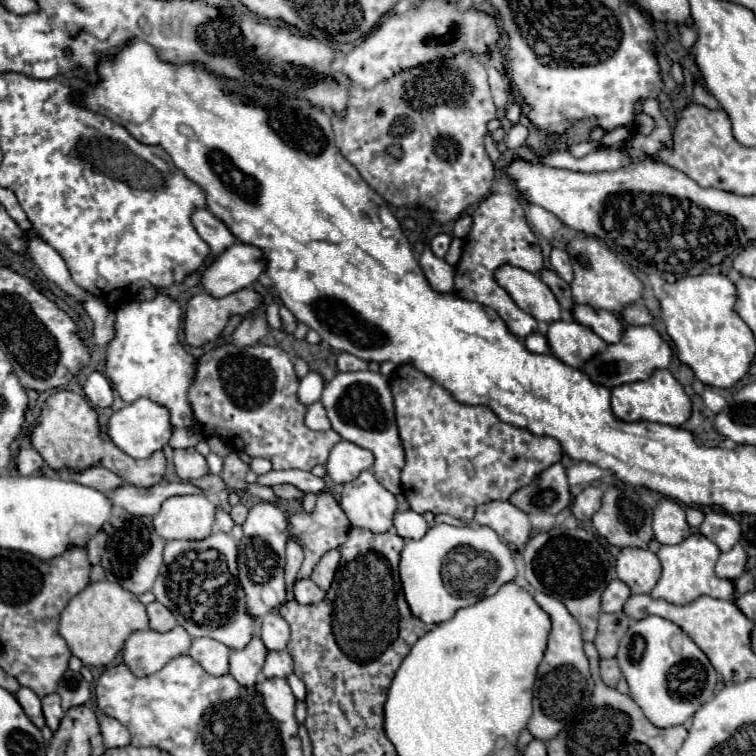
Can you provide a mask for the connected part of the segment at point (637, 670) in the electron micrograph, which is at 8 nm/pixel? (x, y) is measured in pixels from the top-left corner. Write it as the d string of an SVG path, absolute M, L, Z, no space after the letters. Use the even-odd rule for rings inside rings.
M647 616L629 624L617 662L627 678L629 696L657 728L683 724L713 696L717 686L717 672L701 648L679 626L661 616Z

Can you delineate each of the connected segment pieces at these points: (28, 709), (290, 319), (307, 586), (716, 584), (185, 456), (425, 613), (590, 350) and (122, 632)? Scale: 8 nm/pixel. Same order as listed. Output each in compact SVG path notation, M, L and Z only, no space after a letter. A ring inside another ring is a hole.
M19 688L15 698L21 704L21 708L25 710L25 714L29 716L29 720L37 728L43 728L45 726L45 718L43 718L43 712L41 712L41 700L37 698L37 694L33 690L29 690L29 688Z
M281 306L279 314L281 314L281 322L283 322L283 328L281 330L285 334L293 334L293 330L295 330L295 316L285 306Z
M303 578L303 580L297 580L295 582L295 600L299 604L315 604L315 602L321 602L325 598L325 590L321 590L313 580L309 578Z
M691 534L683 542L673 546L661 546L657 552L657 558L661 560L661 578L651 590L653 598L661 598L671 604L689 604L699 596L713 596L713 598L733 598L735 586L731 580L717 578L715 564L719 558L719 548L707 540L703 534Z
M185 448L185 450L175 450L173 452L173 464L177 470L177 476L185 482L195 480L205 476L207 470L207 462L205 458L195 450L195 448Z
M435 524L421 540L405 542L399 576L413 616L433 626L453 618L459 608L493 596L503 584L517 576L517 564L509 544L487 526Z
M557 320L547 328L547 342L555 358L571 368L583 368L583 364L605 348L605 342L589 328L575 320Z
M109 580L91 582L83 592L73 596L61 612L59 622L59 634L67 642L69 650L87 666L107 666L121 652L127 636L147 628L149 618L141 600L133 592L127 592Z

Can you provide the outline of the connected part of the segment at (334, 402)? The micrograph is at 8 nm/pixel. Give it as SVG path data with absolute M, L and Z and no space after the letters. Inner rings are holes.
M337 372L337 376L325 384L321 404L331 420L331 428L339 432L343 440L349 440L375 454L373 474L381 486L393 494L401 494L401 470L405 464L405 452L395 422L395 404L391 396L389 376L381 372Z

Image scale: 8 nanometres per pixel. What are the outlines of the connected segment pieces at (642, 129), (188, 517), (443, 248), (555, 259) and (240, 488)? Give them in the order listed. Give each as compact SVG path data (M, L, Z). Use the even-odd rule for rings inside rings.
M640 113L635 118L636 131L643 135L649 135L655 127L655 122L650 116Z
M203 494L171 496L153 518L155 532L165 540L203 540L213 532L215 504Z
M437 234L433 240L431 240L431 250L435 252L435 256L439 256L439 258L443 258L445 254L447 254L447 250L449 250L449 244L451 244L451 236L449 234Z
M553 248L551 256L549 256L549 262L551 262L551 268L557 272L559 278L563 278L565 282L573 280L573 268L571 268L569 256L563 248Z
M233 452L225 458L225 464L223 464L223 474L221 478L225 480L225 484L231 488L231 490L237 490L237 492L245 492L245 472L249 470L247 464L241 462L241 458Z

